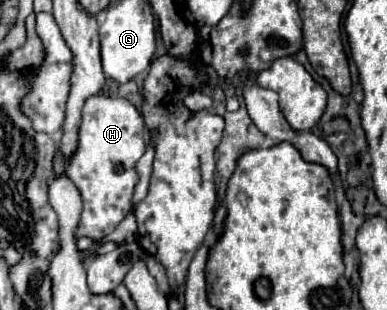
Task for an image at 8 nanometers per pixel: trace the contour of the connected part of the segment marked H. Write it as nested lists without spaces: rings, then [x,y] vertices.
[[[93,95],[83,105],[79,141],[71,157],[61,159],[61,151],[55,151],[53,173],[55,177],[67,175],[81,193],[83,211],[79,217],[75,237],[103,239],[107,237],[117,223],[125,219],[133,203],[133,187],[137,183],[135,163],[145,153],[145,123],[141,113],[123,97]]]

